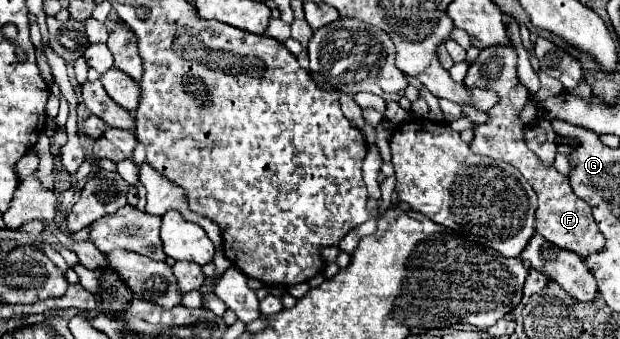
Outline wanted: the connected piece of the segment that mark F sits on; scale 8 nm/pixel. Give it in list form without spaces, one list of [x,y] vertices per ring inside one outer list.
[[[494,45],[492,49],[480,51],[478,59],[470,65],[468,75],[464,83],[468,87],[480,87],[480,89],[490,89],[500,95],[500,103],[494,105],[488,115],[488,123],[476,125],[474,129],[474,141],[470,143],[470,149],[478,155],[486,155],[492,159],[506,161],[514,165],[526,181],[532,185],[532,189],[538,195],[538,211],[536,211],[536,231],[544,235],[550,243],[574,251],[580,257],[588,257],[590,253],[596,253],[604,247],[604,235],[600,233],[590,207],[578,199],[570,187],[570,181],[566,175],[560,175],[554,167],[542,165],[542,161],[526,147],[524,143],[524,125],[520,123],[520,111],[530,99],[528,89],[518,81],[516,75],[516,65],[518,65],[518,53],[516,47],[512,45]]]

